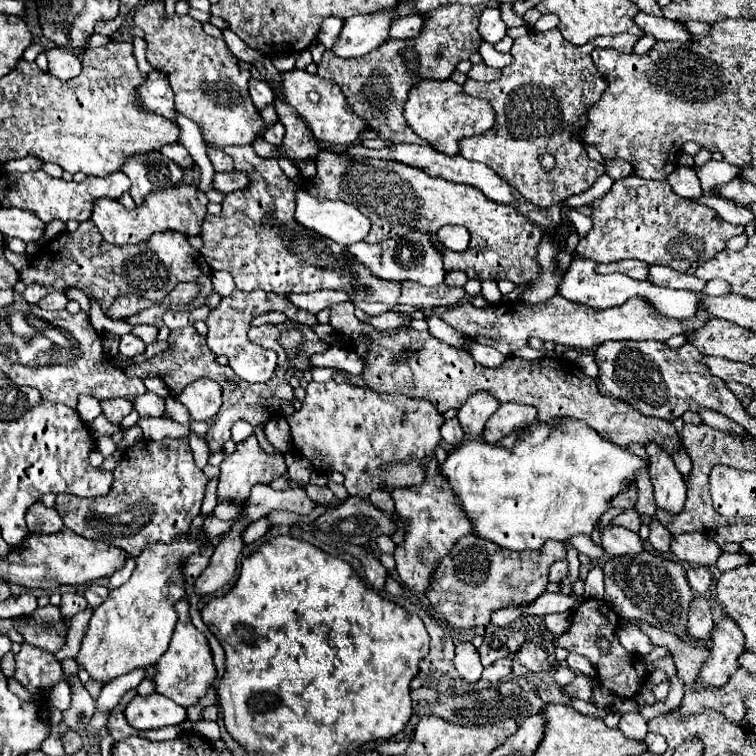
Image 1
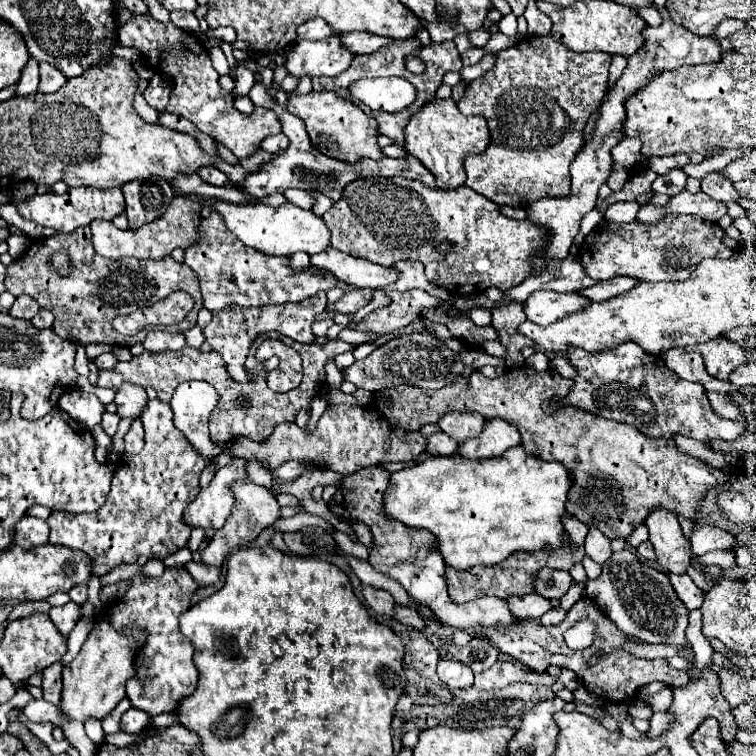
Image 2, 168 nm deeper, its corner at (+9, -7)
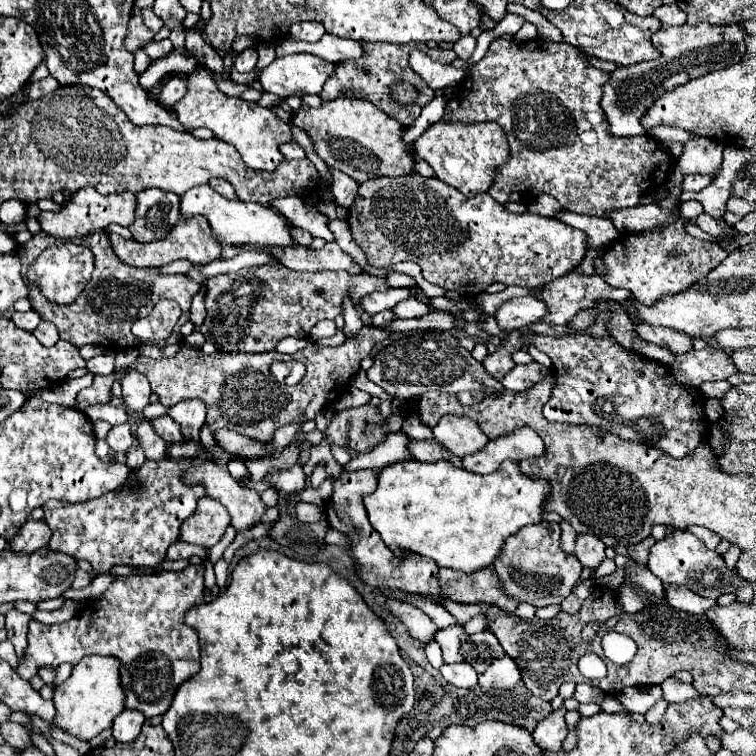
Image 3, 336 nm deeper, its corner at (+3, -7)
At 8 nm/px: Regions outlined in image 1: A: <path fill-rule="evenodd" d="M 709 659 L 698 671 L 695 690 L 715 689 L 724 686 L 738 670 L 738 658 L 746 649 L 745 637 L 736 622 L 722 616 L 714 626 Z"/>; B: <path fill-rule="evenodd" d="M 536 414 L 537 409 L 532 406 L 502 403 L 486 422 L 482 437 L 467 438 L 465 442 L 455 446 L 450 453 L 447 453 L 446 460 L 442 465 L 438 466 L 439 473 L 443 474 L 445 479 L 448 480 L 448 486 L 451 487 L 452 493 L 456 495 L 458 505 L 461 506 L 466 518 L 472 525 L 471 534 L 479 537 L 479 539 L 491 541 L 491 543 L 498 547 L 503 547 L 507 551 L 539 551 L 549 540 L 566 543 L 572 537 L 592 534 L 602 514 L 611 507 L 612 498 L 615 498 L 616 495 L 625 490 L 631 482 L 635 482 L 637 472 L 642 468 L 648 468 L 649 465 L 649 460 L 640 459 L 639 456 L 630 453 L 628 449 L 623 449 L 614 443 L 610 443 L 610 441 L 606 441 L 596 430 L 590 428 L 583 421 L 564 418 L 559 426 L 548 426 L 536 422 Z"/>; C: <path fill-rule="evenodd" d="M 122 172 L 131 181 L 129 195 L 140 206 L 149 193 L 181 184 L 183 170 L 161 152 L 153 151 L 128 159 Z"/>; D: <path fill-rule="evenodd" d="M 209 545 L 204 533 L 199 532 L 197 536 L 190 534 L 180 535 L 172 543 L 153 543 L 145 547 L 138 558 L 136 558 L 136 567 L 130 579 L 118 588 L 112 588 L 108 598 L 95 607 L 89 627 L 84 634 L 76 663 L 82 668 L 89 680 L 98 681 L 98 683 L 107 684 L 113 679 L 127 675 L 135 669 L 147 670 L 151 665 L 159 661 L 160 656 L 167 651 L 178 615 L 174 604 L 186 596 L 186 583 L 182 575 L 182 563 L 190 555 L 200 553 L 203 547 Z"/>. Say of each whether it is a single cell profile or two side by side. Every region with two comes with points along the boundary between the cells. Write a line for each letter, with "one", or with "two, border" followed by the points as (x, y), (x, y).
A: one
B: two, border (535, 422), (533, 421), (508, 446), (489, 443), (481, 439)
C: one
D: one

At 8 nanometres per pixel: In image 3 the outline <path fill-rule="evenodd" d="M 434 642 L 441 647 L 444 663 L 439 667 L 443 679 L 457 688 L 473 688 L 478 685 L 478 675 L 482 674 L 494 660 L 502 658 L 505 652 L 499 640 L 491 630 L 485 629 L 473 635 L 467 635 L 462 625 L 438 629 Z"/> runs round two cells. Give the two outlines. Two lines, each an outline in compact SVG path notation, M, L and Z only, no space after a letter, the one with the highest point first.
M462 625L448 626L438 629L434 642L441 647L444 663L469 664L477 675L505 654L495 634L488 629L467 635Z
M443 663L438 671L443 679L457 688L473 688L478 685L478 675L475 669L466 663Z

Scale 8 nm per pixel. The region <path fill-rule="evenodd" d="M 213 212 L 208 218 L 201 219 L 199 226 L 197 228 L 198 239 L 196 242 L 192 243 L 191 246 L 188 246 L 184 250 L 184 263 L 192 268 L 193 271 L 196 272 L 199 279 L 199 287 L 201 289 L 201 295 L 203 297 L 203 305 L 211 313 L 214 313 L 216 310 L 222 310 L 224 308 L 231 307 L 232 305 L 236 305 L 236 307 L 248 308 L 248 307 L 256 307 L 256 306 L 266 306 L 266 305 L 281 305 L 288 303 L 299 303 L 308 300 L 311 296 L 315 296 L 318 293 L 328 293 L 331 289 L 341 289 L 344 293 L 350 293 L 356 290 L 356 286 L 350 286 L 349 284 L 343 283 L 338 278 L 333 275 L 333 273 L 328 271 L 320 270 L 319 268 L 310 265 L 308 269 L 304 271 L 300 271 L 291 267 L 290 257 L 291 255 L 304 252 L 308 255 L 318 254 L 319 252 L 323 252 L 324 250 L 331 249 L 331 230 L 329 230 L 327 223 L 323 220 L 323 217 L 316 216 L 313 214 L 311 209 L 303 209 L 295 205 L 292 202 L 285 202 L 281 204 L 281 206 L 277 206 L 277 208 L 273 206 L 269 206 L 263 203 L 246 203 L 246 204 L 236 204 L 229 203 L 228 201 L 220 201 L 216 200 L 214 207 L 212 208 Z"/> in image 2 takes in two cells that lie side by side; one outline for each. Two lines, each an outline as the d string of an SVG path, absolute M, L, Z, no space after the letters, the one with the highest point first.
M216 200L212 209L221 214L231 233L243 245L252 246L267 254L291 257L295 253L304 252L313 255L332 247L331 230L323 217L316 216L311 209L303 209L292 202L285 202L274 208L263 203L236 204Z
M217 211L201 219L197 228L198 239L184 250L184 263L196 272L203 297L203 305L211 313L236 305L248 308L266 305L299 303L318 293L341 289L344 293L356 290L356 286L343 283L328 271L310 265L300 271L291 267L289 256L275 256L252 246L243 245Z

